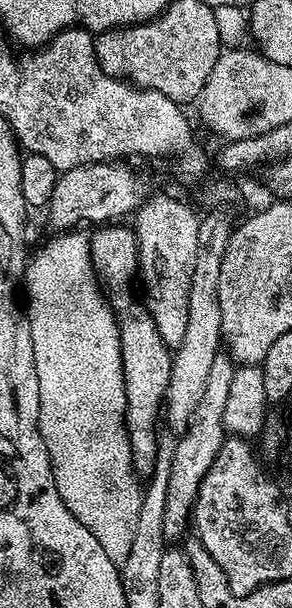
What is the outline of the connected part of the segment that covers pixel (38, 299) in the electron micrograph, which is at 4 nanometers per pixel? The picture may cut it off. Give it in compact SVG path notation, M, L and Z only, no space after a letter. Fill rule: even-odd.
M62 231L39 251L29 258L24 274L24 286L26 285L26 301L24 297L24 312L27 321L30 322L30 334L32 335L32 347L36 359L36 379L40 379L40 411L38 412L38 430L44 439L44 447L48 451L48 459L52 463L52 475L56 483L56 491L60 491L60 499L96 535L96 543L104 547L104 552L112 563L122 566L127 562L128 554L135 540L136 523L139 522L140 507L143 488L140 474L134 469L132 463L132 447L128 443L128 431L126 430L126 396L124 395L124 371L122 370L122 356L120 355L120 335L118 334L118 320L114 318L114 311L110 308L110 302L103 286L100 284L98 274L94 272L94 260L90 254L90 237L82 234L82 231Z

